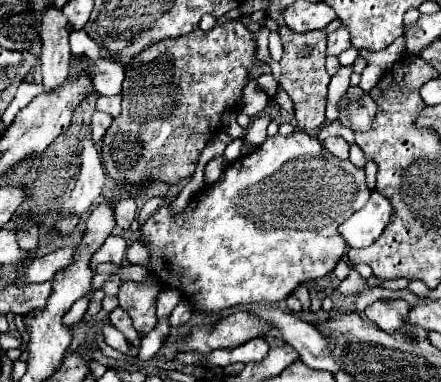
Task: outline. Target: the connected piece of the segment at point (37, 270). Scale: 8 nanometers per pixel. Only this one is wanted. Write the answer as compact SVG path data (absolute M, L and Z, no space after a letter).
M64 247L64 249L56 249L54 253L48 253L44 257L36 257L26 271L26 281L28 283L42 283L52 279L60 269L68 267L74 259L76 249L72 247Z

